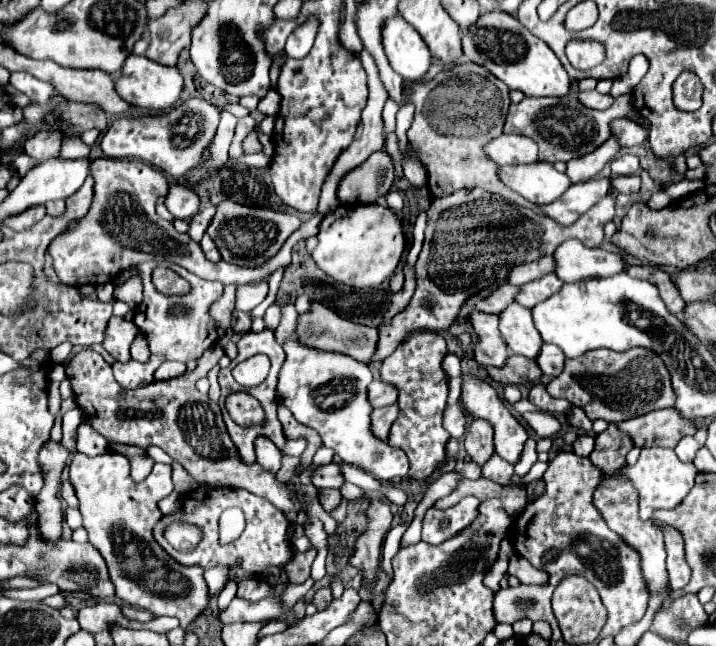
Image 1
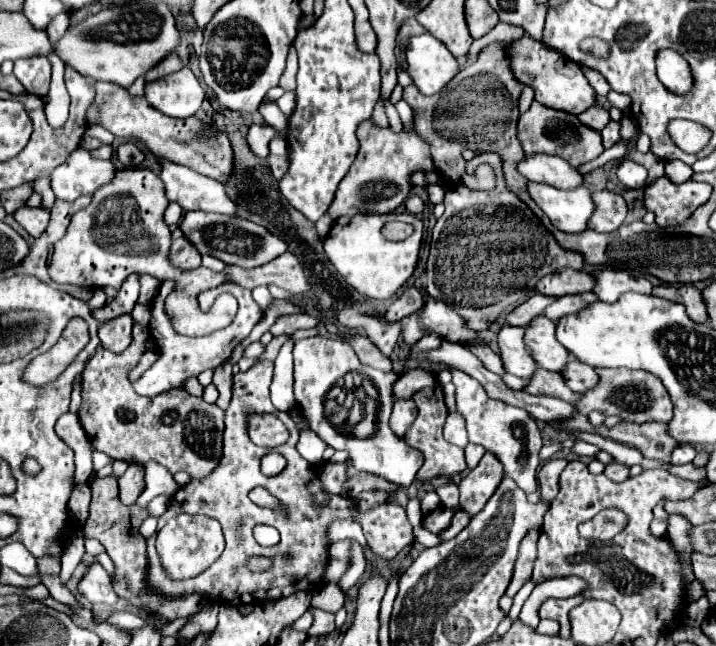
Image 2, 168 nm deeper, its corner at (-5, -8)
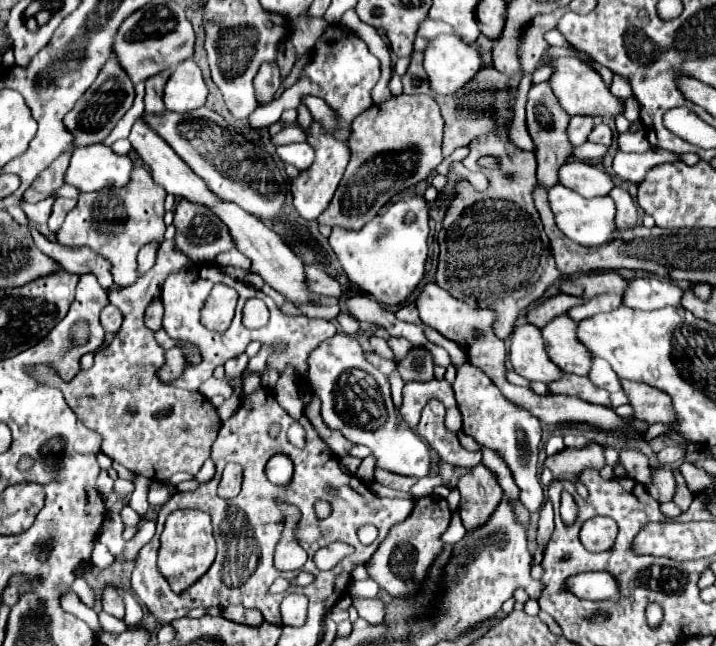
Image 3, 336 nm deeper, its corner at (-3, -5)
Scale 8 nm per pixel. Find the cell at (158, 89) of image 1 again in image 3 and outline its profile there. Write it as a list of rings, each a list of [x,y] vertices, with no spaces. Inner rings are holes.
[[[191,59],[181,61],[165,85],[163,93],[165,107],[169,111],[189,113],[205,105],[205,99],[207,99],[207,85],[203,81],[201,69]]]

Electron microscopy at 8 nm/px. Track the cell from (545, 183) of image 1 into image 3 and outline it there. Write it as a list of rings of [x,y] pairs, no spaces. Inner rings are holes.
[[[553,185],[547,191],[549,197],[549,205],[551,211],[555,215],[555,223],[559,225],[559,229],[573,239],[579,245],[603,245],[607,241],[611,241],[611,233],[615,231],[613,225],[613,217],[615,217],[615,203],[611,201],[611,197],[593,197],[593,199],[585,199],[579,193],[563,187],[563,185]]]

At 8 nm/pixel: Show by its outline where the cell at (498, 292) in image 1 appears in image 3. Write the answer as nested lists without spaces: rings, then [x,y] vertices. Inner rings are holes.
[[[557,293],[553,297],[543,299],[539,305],[531,307],[527,311],[527,321],[533,323],[533,325],[537,325],[537,327],[543,327],[553,317],[563,315],[567,309],[571,309],[573,305],[579,305],[579,303],[583,303],[583,299],[573,297],[573,295],[565,295],[565,293]]]

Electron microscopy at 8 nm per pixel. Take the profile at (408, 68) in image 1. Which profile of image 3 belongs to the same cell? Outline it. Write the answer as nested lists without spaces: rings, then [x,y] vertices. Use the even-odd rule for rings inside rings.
[[[439,35],[423,51],[429,85],[439,95],[457,93],[483,65],[477,49],[455,35]]]

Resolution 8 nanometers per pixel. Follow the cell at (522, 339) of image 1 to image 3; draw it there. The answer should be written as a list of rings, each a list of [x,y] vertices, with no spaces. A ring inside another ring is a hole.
[[[563,315],[549,321],[541,333],[547,345],[547,355],[555,365],[559,365],[559,369],[563,369],[563,373],[587,375],[591,367],[591,353],[577,341],[575,327],[577,323]]]

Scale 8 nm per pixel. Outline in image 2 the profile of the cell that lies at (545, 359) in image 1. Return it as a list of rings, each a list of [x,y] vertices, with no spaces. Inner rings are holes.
[[[571,358],[569,360],[569,368],[565,370],[565,380],[569,382],[571,390],[575,390],[575,392],[587,392],[587,390],[597,386],[599,376],[597,376],[593,366],[583,364],[577,358]]]

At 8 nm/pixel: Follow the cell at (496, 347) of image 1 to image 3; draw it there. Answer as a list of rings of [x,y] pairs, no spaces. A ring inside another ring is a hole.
[[[531,323],[517,325],[511,335],[509,361],[513,369],[529,381],[555,381],[561,377],[559,367],[545,355],[545,343],[539,329]]]

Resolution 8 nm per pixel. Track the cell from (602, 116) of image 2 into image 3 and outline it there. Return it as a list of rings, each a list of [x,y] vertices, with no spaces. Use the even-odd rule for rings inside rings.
[[[571,117],[571,123],[569,123],[569,141],[573,145],[583,145],[587,141],[587,135],[591,133],[595,125],[595,119],[593,117]]]

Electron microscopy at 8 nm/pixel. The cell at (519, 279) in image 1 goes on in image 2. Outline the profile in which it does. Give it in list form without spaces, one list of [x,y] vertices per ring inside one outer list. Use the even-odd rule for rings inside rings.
[[[565,268],[561,272],[553,272],[537,284],[537,290],[547,296],[567,296],[567,294],[581,294],[591,292],[595,288],[595,278],[589,272],[577,272]]]

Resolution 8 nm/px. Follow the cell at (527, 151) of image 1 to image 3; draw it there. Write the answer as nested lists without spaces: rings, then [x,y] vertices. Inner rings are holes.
[[[581,159],[565,161],[565,165],[559,167],[559,183],[577,191],[583,197],[609,195],[609,191],[613,189],[609,173]]]

